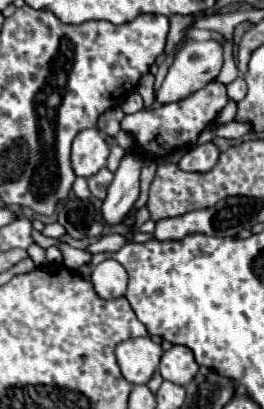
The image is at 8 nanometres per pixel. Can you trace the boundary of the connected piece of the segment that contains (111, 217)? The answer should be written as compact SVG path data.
M127 154L121 160L121 166L115 172L115 178L107 188L107 196L101 204L101 214L107 226L119 224L125 218L125 214L131 210L135 200L139 198L141 166L143 166L143 160L137 158L135 154Z

